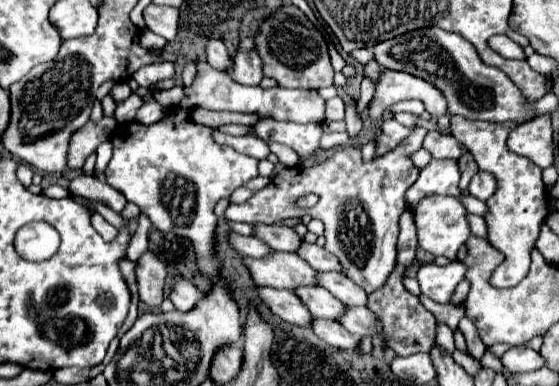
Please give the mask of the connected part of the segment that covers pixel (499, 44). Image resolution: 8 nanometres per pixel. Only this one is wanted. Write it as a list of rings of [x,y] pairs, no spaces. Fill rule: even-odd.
[[[493,36],[489,38],[489,46],[501,54],[503,58],[513,59],[513,60],[525,60],[525,54],[521,50],[521,46],[517,46],[513,40],[509,40],[507,36]]]

